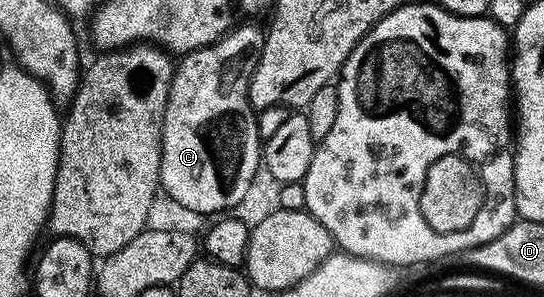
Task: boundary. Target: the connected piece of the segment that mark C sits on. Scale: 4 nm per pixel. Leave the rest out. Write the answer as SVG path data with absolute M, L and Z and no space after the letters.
M245 25L234 26L210 46L190 50L176 63L167 108L161 121L160 189L183 208L202 216L221 216L232 211L263 166L263 134L257 131L258 115L249 102L249 85L263 52L265 30Z

